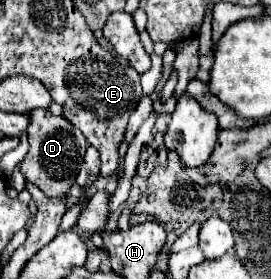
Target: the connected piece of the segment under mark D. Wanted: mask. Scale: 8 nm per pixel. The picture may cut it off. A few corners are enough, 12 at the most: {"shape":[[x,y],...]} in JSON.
{"shape":[[30,112],[26,180],[66,196],[88,148],[64,116]]}

